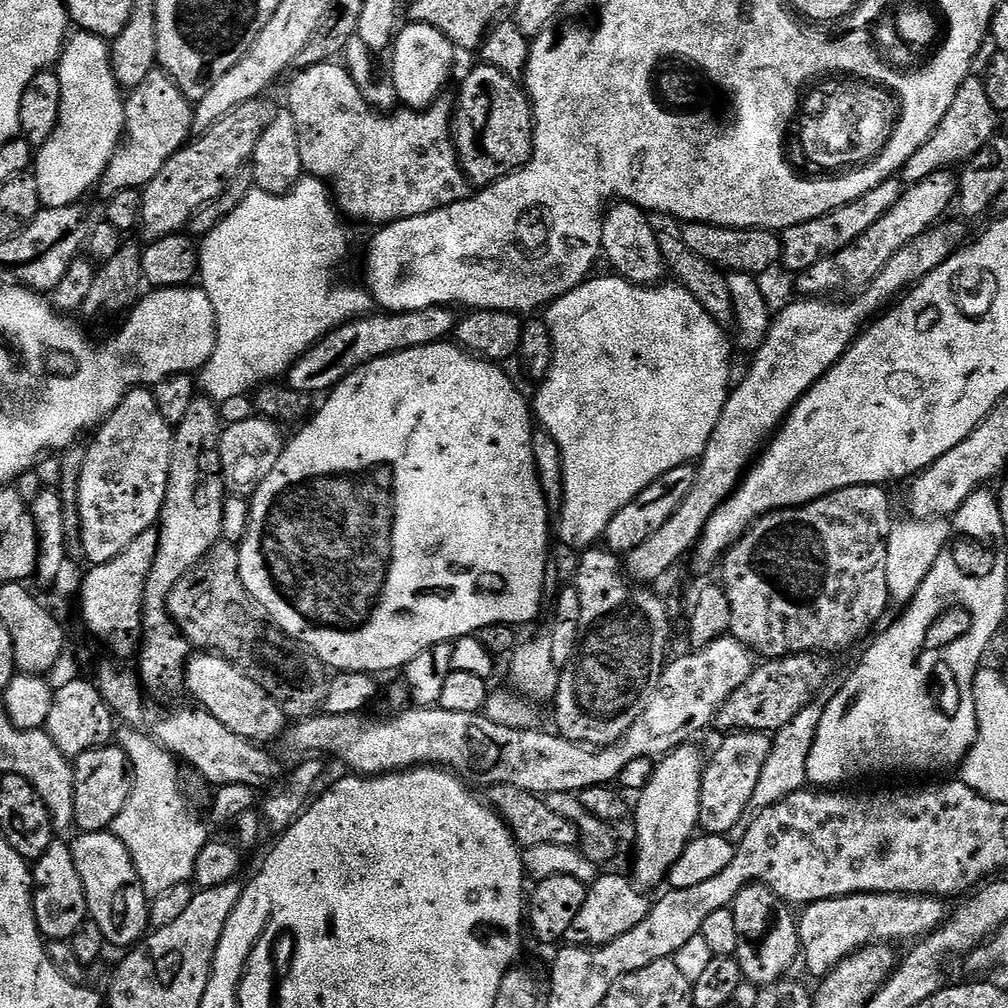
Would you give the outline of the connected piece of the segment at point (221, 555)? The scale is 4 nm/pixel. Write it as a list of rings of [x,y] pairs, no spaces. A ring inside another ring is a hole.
[[[221,542],[214,545],[196,565],[176,583],[168,595],[168,612],[176,623],[180,633],[188,639],[189,645],[196,650],[207,650],[219,654],[230,661],[246,678],[258,682],[270,698],[278,702],[278,706],[288,718],[307,718],[321,707],[324,701],[324,691],[330,679],[326,665],[316,655],[298,641],[292,640],[280,631],[275,624],[258,614],[252,603],[252,596],[242,586],[238,558],[240,549],[235,543]]]

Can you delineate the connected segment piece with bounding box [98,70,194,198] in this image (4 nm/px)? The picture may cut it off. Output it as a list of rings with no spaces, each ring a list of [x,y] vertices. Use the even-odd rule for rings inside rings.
[[[154,70],[137,88],[127,93],[124,101],[124,134],[116,152],[109,160],[98,183],[104,198],[118,194],[118,190],[143,189],[170,162],[170,158],[189,143],[192,131],[194,104],[184,97],[182,90],[163,70]]]

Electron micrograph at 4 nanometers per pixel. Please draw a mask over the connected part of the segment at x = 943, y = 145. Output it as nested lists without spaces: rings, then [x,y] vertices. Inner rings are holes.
[[[971,75],[966,77],[958,94],[954,98],[954,103],[950,105],[950,110],[946,110],[946,118],[938,122],[938,130],[914,150],[914,155],[906,161],[906,166],[898,174],[899,179],[905,185],[922,182],[922,178],[930,178],[930,174],[938,174],[945,170],[955,169],[963,165],[965,160],[969,160],[990,138],[997,135],[1001,117],[990,106],[990,97],[986,94],[986,86],[979,76]]]

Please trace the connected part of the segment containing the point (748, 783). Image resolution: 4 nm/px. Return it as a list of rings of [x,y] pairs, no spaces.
[[[748,734],[725,736],[728,737],[721,742],[720,749],[713,754],[712,760],[710,756],[710,759],[705,763],[704,774],[700,777],[699,827],[708,834],[731,833],[731,828],[736,823],[739,825],[745,819],[744,811],[749,811],[754,786],[758,786],[762,766],[766,762],[771,748],[769,741],[764,738],[756,739]]]

